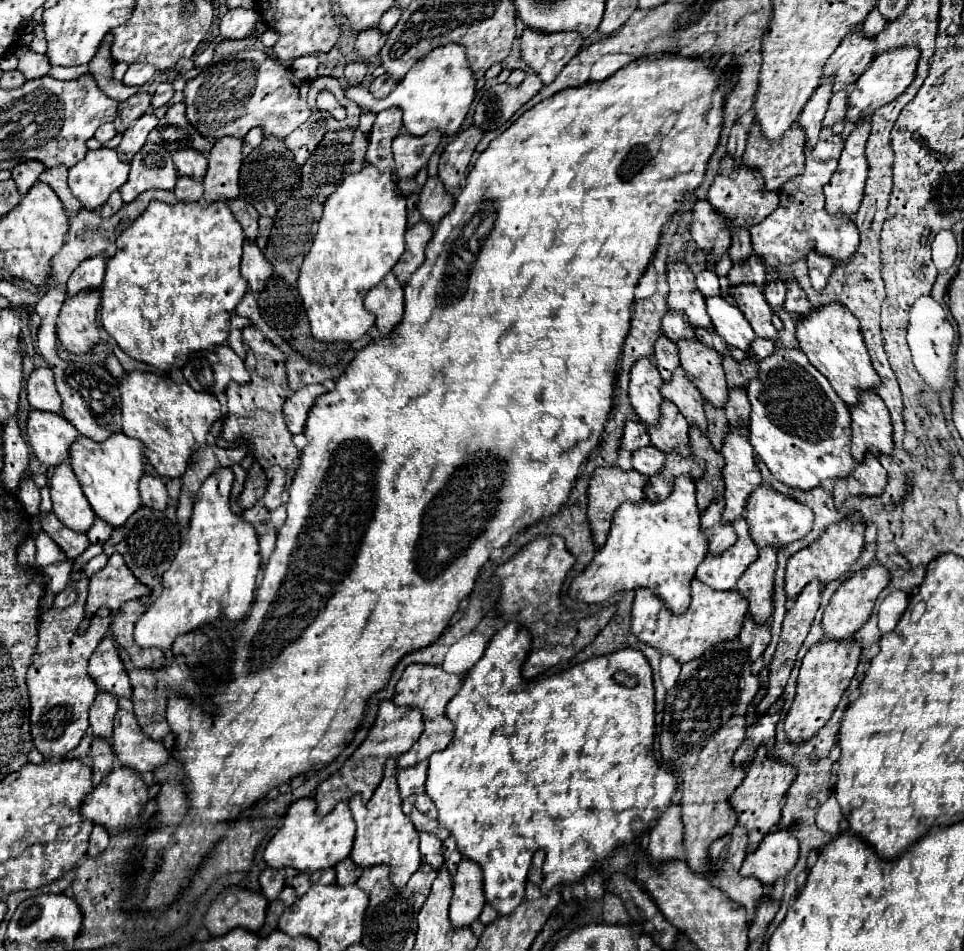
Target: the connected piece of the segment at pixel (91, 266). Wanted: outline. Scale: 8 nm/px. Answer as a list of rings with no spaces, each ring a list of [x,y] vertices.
[[[99,254],[83,260],[67,282],[67,294],[77,294],[87,288],[101,288],[107,260],[109,260],[107,254]]]

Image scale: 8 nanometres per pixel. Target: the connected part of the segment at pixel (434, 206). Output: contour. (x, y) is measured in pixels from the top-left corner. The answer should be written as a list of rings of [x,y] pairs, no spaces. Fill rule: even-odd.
[[[429,178],[419,194],[417,210],[421,212],[423,222],[437,226],[439,220],[451,210],[453,196],[443,188],[439,178]]]

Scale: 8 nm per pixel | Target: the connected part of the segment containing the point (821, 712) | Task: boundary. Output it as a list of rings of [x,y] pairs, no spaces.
[[[821,640],[805,654],[799,668],[797,692],[783,722],[787,740],[791,744],[801,744],[813,738],[827,724],[827,720],[831,718],[833,710],[837,708],[843,692],[847,690],[855,674],[855,668],[859,664],[859,654],[861,654],[861,646],[851,640],[839,642],[839,644],[835,644],[835,640]]]

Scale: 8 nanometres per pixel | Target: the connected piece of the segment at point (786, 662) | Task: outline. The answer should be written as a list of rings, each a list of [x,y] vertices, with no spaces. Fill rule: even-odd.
[[[807,584],[807,588],[803,588],[803,592],[797,596],[795,600],[795,606],[787,610],[785,614],[785,620],[783,620],[783,628],[781,628],[781,640],[777,644],[777,650],[773,654],[773,660],[769,664],[769,688],[767,688],[767,694],[763,696],[763,700],[759,702],[759,708],[757,708],[757,714],[765,714],[767,708],[771,704],[777,702],[777,698],[781,696],[787,680],[789,680],[789,674],[791,674],[791,668],[795,664],[795,658],[797,658],[797,652],[805,640],[805,636],[809,634],[809,628],[811,628],[811,622],[815,618],[815,612],[819,608],[819,602],[821,602],[821,588],[819,584]]]

